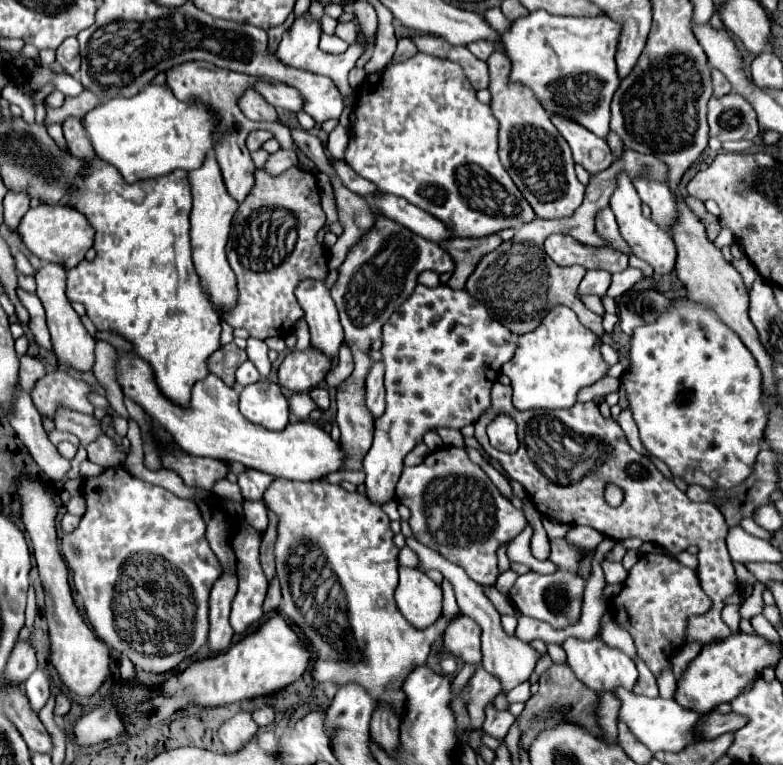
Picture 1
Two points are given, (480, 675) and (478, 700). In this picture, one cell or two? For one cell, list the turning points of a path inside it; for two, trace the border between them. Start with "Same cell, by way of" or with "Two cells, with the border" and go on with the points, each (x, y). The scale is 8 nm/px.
Same cell, by way of (475, 696)

